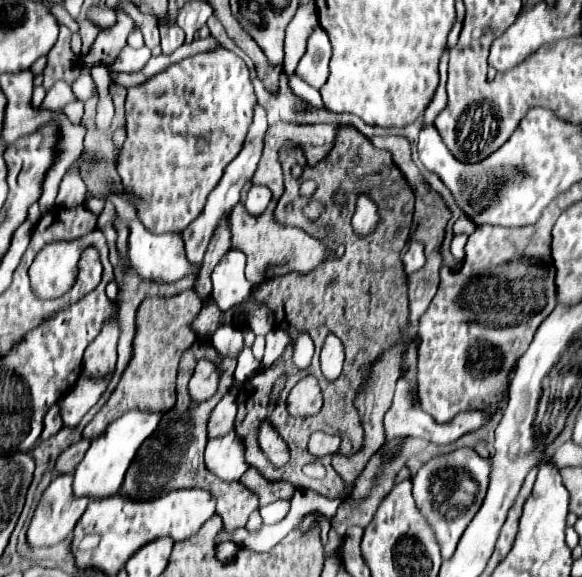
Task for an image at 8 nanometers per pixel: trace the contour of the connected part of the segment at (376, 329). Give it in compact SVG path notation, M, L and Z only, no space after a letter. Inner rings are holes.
M340 125L340 127L338 127L338 131L336 131L336 143L334 143L332 151L330 151L320 163L316 163L314 167L308 165L304 153L302 153L298 147L286 145L286 147L282 147L280 153L282 153L282 157L284 157L284 187L286 187L286 189L288 189L288 187L298 187L298 185L296 185L296 179L294 179L292 173L290 173L290 169L292 169L292 165L294 165L294 161L296 161L296 163L302 165L302 169L304 169L302 179L314 179L314 181L318 183L318 187L322 187L322 189L324 189L324 187L332 187L332 189L342 187L342 189L348 193L348 203L346 203L346 207L338 209L336 205L330 205L330 197L326 195L326 193L330 193L330 191L316 191L316 195L312 195L312 199L302 199L302 197L296 193L296 189L294 189L294 193L286 193L286 191L284 191L284 195L282 195L282 199L280 199L280 203L278 203L278 207L276 207L276 219L278 219L280 223L300 227L307 233L310 233L310 235L324 240L324 242L328 244L331 252L340 243L344 243L344 245L346 245L346 253L344 253L342 257L335 257L331 254L324 263L324 267L318 267L316 271L310 271L308 275L302 275L302 273L288 273L288 275L282 275L282 277L280 277L280 275L278 275L278 277L270 277L270 279L266 279L264 283L256 285L254 291L252 291L252 299L256 299L256 301L260 301L260 303L264 303L264 305L272 305L272 307L274 307L274 303L276 303L276 305L282 303L282 307L284 307L284 305L286 305L284 301L290 301L290 295L300 293L300 289L304 289L306 283L310 283L310 303L316 303L316 305L310 305L310 315L306 317L306 321L304 321L304 317L300 319L300 329L306 329L306 331L312 335L312 339L314 339L314 343L316 343L316 349L322 347L322 343L324 343L324 339L326 339L328 333L336 333L336 335L340 333L338 337L340 337L342 343L344 343L346 361L344 361L342 375L340 375L336 381L328 381L328 379L322 375L318 355L312 359L312 363L310 363L310 367L308 367L306 371L296 369L296 367L292 365L292 347L286 347L284 355L282 355L272 367L260 369L258 373L254 373L254 375L248 379L248 383L242 383L242 387L240 387L240 391L238 391L238 399L236 399L236 403L238 403L236 435L242 435L242 439L256 439L256 435L258 435L258 425L260 425L260 421L268 415L266 409L268 409L268 403L270 403L272 387L274 387L274 383L276 383L278 379L284 379L284 389L280 391L280 399L278 399L274 411L270 413L270 419L274 419L274 423L282 421L282 431L290 433L290 453L292 453L292 457L290 457L288 465L302 467L302 465L306 465L306 463L310 463L310 461L318 461L318 459L322 459L322 461L328 459L328 461L330 461L330 459L332 459L332 455L328 455L328 457L314 457L314 455L310 455L310 451L308 451L308 439L310 439L310 435L316 433L316 431L336 431L336 435L342 435L342 449L338 451L338 453L342 453L342 455L354 455L356 451L360 451L360 441L364 441L364 427L362 427L362 423L360 423L360 415L358 415L358 409L356 409L356 405L354 405L354 399L356 399L358 391L362 389L362 383L358 381L358 375L362 375L364 371L366 371L366 375L368 375L370 365L374 365L376 359L378 359L384 351L392 349L392 345L398 343L402 331L408 327L408 297L406 297L406 289L408 289L408 287L406 287L404 265L402 265L402 261L400 261L400 249L402 249L402 247L406 245L406 241L408 241L408 233L410 233L410 225L412 225L412 213L414 213L414 193L412 193L408 181L404 179L404 175L396 169L396 165L394 165L394 161L392 161L392 155L390 155L388 151L374 149L372 143L368 141L368 137L366 137L364 133L360 133L354 125ZM358 193L370 195L370 197L378 203L378 209L380 209L380 223L378 223L376 231L374 231L372 235L366 235L366 237L364 237L364 235L356 235L356 233L352 231L352 225L350 225L350 217L352 217L352 213L354 213L354 205L356 205ZM310 201L320 201L320 203L324 205L323 213L316 222L307 219L302 212L303 206L308 205ZM286 203L292 203L294 209L287 210ZM302 373L304 373L304 375L306 375L306 373L316 375L318 381L320 381L320 387L322 387L322 391L324 391L324 407L322 407L320 413L314 415L314 417L292 417L292 415L288 415L288 411L286 411L286 395L288 395L290 387L294 387L294 385L292 385L292 375L294 375L294 383L298 383Z

